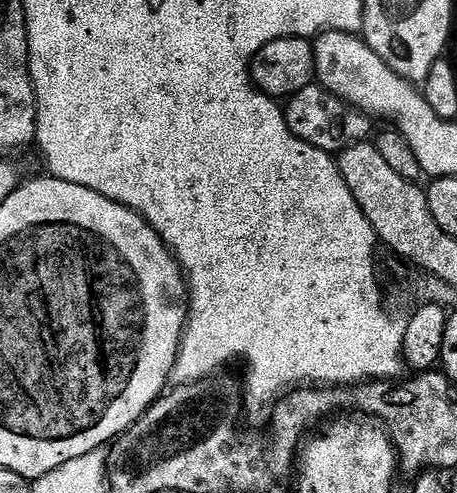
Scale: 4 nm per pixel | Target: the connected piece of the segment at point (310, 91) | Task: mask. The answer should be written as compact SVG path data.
M318 83L307 85L293 96L286 98L283 118L287 121L289 131L297 135L297 139L332 155L342 153L350 145L366 142L372 136L373 121L368 114L348 105L340 97L335 97Z

